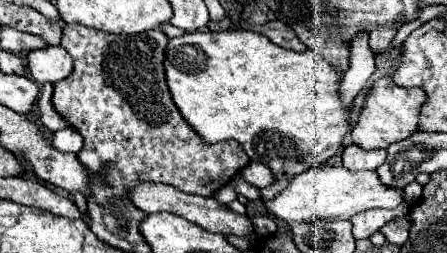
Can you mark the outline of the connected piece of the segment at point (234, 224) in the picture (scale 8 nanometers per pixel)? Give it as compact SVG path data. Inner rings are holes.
M140 182L132 192L130 192L132 202L144 210L146 214L154 214L154 212L170 212L170 214L178 214L180 218L186 218L192 224L198 224L214 234L234 234L234 236L250 236L254 232L254 224L248 216L240 216L236 212L232 212L230 208L224 208L224 204L220 204L214 198L204 198L204 196L194 196L194 194L184 194L180 190L176 190L174 186L168 184L150 184L150 182Z

